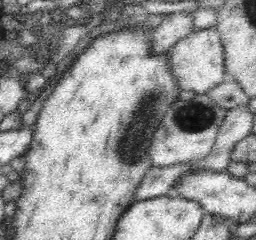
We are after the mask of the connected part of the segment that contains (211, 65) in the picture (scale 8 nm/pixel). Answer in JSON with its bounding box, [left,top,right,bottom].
[169,27,225,94]

